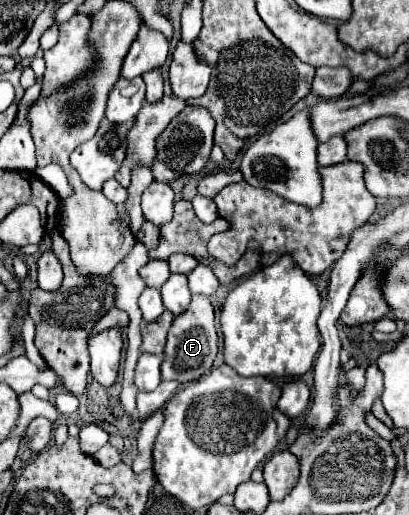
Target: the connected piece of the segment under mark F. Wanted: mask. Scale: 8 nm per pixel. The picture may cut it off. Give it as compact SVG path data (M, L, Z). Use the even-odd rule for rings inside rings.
M192 295L188 309L174 317L174 323L168 331L168 343L164 349L164 361L160 367L164 381L188 383L212 369L212 361L218 353L218 335L214 327L214 309L206 295Z

